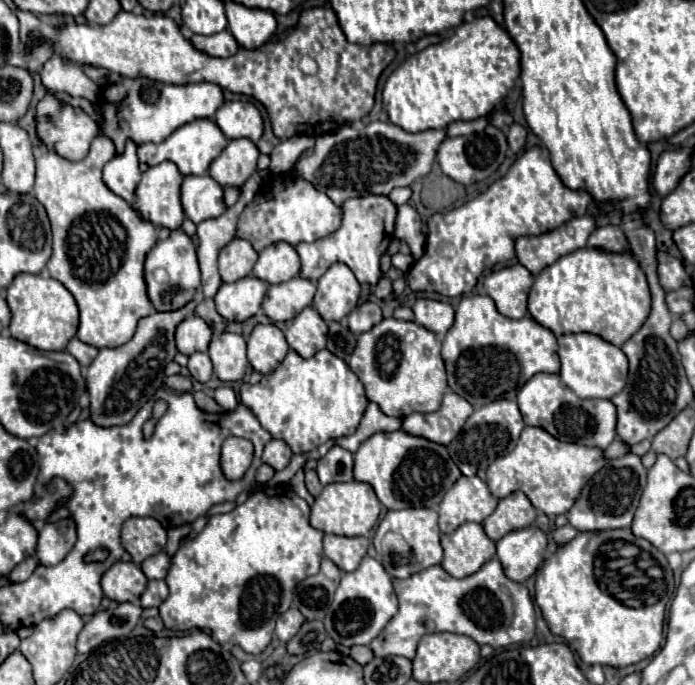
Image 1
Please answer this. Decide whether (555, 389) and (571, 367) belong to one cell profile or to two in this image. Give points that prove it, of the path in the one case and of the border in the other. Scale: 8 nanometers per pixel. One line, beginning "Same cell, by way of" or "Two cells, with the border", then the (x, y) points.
Two cells, with the border (559, 374), (560, 379), (570, 389), (572, 389), (572, 391), (576, 393), (578, 397), (584, 399), (611, 400)

